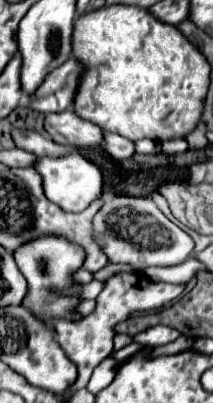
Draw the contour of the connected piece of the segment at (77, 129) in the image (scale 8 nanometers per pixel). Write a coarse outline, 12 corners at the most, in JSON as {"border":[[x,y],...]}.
{"border":[[73,110],[47,114],[53,140],[77,148],[103,142],[97,124]]}

